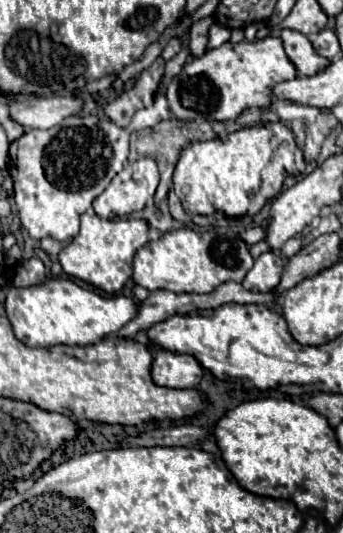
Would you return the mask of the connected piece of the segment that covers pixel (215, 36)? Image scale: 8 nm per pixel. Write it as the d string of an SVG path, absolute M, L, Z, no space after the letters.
M213 23L213 25L209 27L207 51L223 45L225 41L229 41L229 35L231 35L231 31L229 31L227 27L223 27L223 25L219 27L217 23Z

